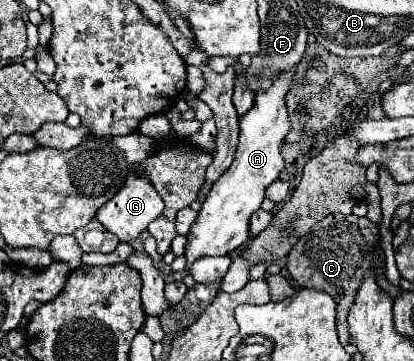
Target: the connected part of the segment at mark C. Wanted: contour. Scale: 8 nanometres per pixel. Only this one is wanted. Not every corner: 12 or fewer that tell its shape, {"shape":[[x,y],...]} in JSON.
{"shape":[[327,215],[287,255],[305,289],[337,303],[337,333],[347,313],[379,229],[367,217]]}

